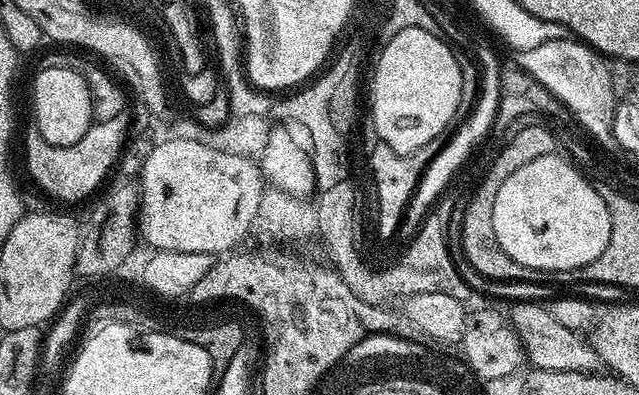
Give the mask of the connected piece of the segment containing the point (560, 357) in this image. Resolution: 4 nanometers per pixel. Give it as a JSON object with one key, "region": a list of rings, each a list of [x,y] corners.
{"region":[[[512,301],[509,307],[511,307],[511,314],[509,313],[511,327],[515,329],[519,341],[523,344],[526,361],[534,369],[578,374],[594,374],[600,369],[600,358],[589,345],[588,339],[578,330],[565,328],[565,324],[559,323],[542,301]]]}

